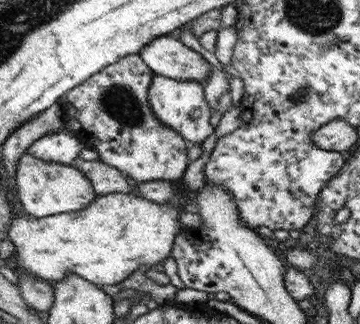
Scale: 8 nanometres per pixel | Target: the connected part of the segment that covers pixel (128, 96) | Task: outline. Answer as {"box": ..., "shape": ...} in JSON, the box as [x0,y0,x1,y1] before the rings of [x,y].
{"box":[56,54,188,183],"shape":[[[131,54],[115,63],[104,66],[100,71],[67,91],[56,101],[63,108],[69,130],[72,129],[74,132],[79,130],[88,134],[91,139],[86,141],[84,145],[90,147],[90,149],[96,149],[102,163],[115,167],[120,173],[131,178],[134,182],[171,181],[177,183],[180,182],[188,165],[188,158],[186,158],[188,143],[181,138],[180,134],[164,127],[152,115],[147,91],[153,74],[153,71],[144,65],[138,55]]]}

